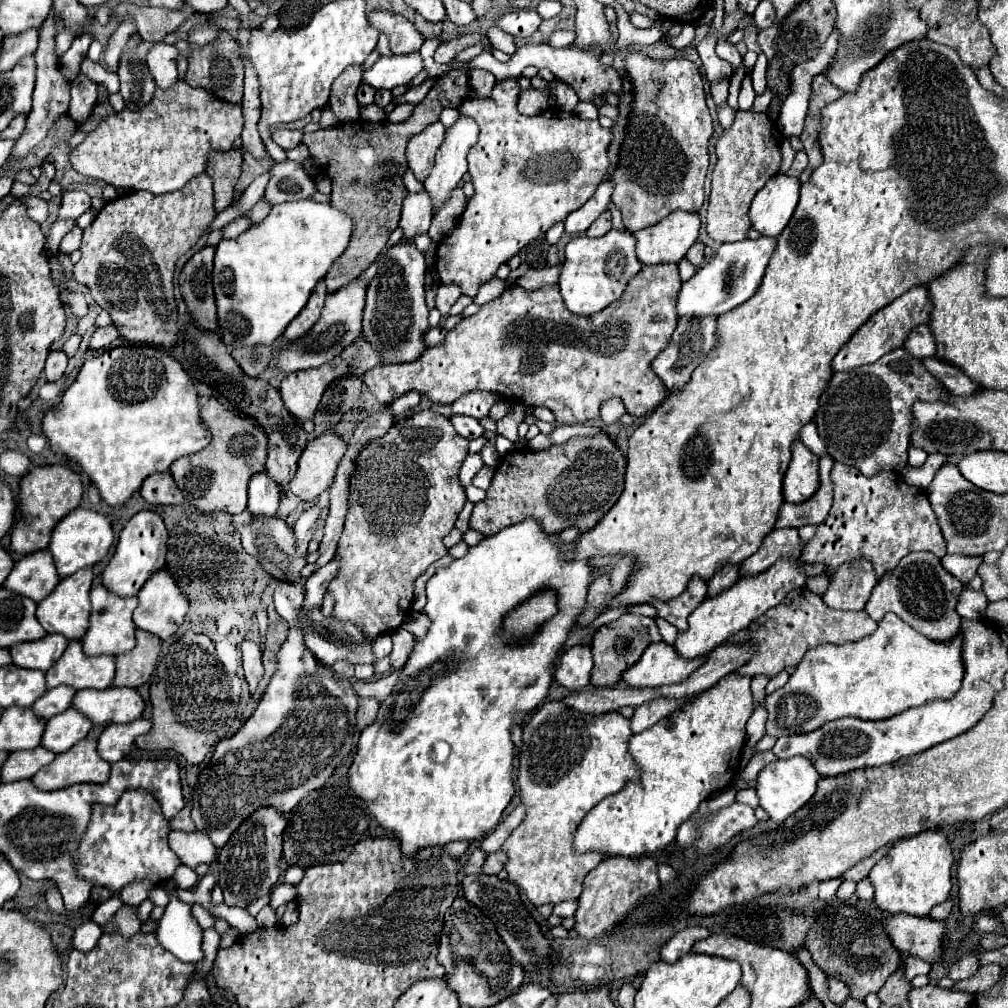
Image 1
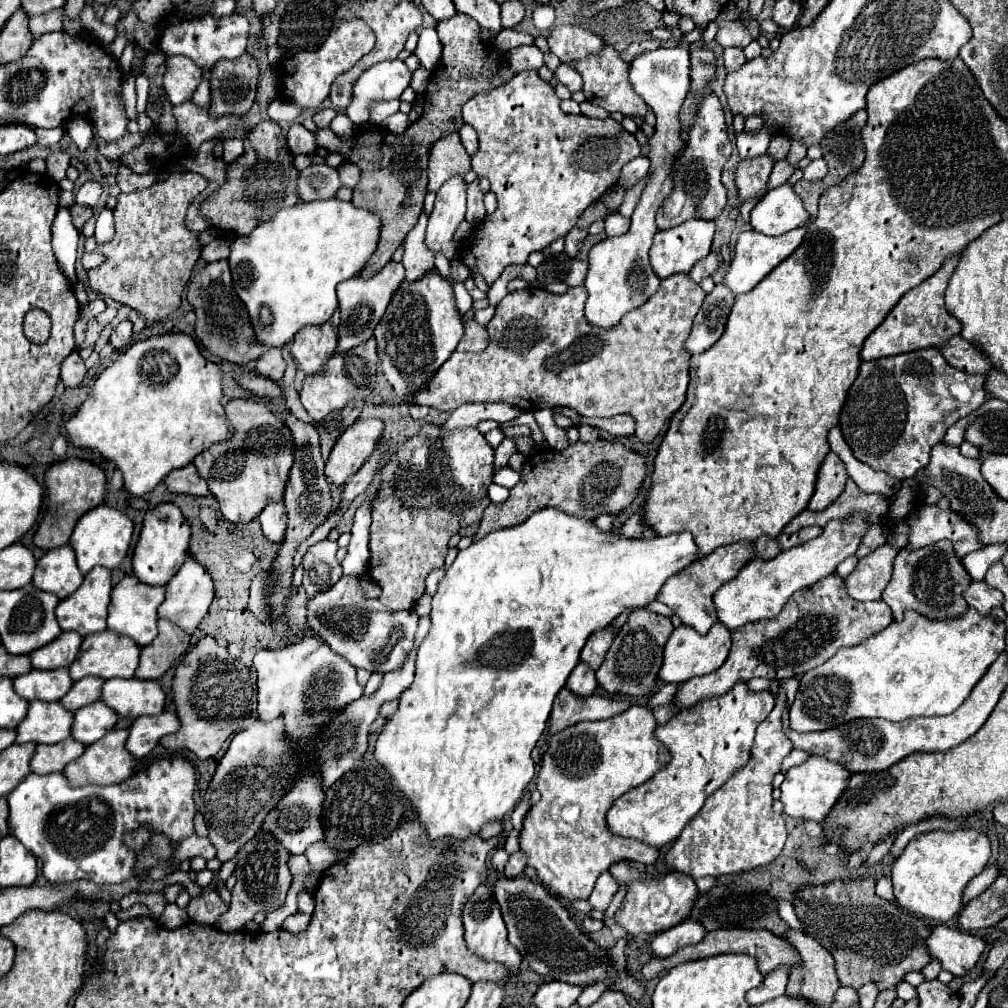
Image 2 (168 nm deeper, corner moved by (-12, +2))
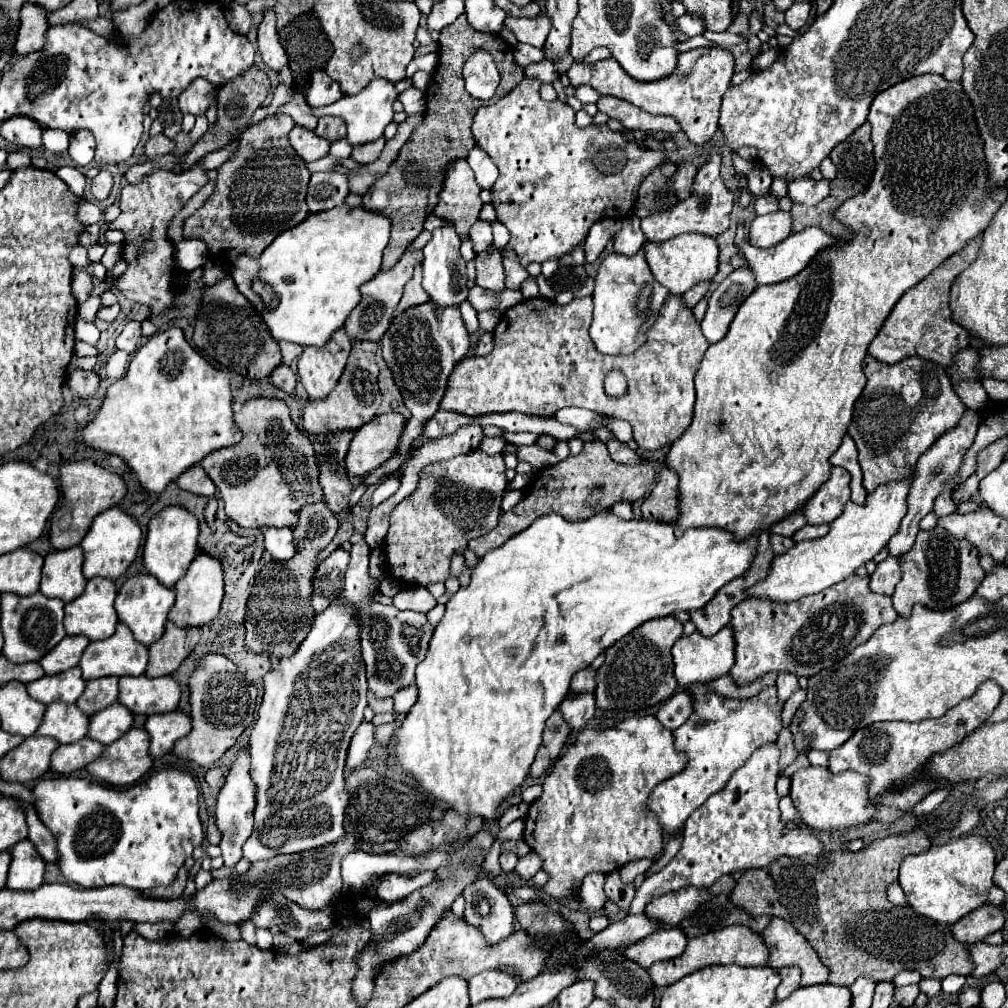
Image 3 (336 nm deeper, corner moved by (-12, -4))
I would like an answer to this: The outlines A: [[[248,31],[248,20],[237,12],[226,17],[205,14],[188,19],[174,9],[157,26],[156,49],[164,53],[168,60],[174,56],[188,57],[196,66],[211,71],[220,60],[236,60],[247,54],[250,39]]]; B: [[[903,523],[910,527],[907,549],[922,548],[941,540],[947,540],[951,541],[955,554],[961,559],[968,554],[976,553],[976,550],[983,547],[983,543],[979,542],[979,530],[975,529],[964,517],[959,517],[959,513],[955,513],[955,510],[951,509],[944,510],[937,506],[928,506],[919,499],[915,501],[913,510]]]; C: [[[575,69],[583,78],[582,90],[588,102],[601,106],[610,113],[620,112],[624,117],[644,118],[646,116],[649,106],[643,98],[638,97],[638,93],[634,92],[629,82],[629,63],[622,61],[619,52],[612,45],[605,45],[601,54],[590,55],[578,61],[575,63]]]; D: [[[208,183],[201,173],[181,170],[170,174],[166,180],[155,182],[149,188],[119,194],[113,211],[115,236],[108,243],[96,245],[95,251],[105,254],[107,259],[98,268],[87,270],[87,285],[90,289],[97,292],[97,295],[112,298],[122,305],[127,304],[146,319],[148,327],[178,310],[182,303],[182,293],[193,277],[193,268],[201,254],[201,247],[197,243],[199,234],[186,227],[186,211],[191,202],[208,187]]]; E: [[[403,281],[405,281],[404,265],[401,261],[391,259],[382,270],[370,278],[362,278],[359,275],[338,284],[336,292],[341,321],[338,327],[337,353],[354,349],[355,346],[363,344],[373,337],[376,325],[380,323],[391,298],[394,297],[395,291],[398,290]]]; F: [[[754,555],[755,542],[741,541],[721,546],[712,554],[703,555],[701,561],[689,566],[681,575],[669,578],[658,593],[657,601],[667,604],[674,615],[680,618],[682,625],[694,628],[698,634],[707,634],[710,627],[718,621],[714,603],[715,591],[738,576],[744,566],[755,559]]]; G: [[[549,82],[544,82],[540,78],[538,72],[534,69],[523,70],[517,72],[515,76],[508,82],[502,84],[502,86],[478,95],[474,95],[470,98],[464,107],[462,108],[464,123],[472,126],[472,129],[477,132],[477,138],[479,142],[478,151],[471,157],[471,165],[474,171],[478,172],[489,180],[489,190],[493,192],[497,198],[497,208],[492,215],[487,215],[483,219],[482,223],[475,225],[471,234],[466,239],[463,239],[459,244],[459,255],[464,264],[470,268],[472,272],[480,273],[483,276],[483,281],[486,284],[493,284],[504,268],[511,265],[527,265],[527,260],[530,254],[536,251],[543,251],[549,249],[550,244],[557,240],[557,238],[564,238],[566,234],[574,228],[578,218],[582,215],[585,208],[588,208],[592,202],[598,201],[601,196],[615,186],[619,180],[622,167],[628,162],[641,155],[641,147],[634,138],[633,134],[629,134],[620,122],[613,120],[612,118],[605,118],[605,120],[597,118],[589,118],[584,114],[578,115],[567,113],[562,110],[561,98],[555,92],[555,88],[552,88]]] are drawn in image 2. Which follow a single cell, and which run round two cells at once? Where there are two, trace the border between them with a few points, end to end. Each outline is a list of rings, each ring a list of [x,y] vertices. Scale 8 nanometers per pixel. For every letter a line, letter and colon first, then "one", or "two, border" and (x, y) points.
A: one
B: one
C: one
D: one
E: one
F: one
G: one

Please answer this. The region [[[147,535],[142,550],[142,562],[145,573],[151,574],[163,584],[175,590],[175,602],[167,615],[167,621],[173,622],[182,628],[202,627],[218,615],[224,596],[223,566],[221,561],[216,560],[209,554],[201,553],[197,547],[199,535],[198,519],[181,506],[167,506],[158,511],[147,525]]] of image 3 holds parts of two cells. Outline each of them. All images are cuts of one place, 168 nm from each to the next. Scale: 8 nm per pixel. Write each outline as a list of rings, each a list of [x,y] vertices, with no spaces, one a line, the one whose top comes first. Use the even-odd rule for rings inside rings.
[[[167,506],[158,511],[147,525],[147,535],[142,550],[142,562],[145,573],[151,574],[163,584],[173,588],[174,584],[184,577],[192,560],[200,552],[197,547],[199,535],[198,519],[181,506]]]
[[[199,552],[192,560],[184,577],[180,578],[173,589],[175,602],[167,615],[167,621],[182,628],[202,627],[218,615],[224,596],[223,566],[209,554]]]

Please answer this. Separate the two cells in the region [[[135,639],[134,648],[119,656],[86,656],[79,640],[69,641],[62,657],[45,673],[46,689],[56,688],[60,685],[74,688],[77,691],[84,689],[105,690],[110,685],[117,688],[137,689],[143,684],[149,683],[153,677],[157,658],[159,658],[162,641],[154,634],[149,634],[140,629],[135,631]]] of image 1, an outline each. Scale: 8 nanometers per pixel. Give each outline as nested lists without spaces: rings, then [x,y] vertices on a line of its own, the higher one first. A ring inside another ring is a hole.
[[[144,630],[135,631],[136,644],[130,652],[115,656],[116,672],[111,686],[139,688],[149,683],[161,650],[161,639]]]
[[[72,640],[62,657],[45,673],[45,686],[105,690],[112,684],[115,672],[115,656],[86,656],[79,640]]]

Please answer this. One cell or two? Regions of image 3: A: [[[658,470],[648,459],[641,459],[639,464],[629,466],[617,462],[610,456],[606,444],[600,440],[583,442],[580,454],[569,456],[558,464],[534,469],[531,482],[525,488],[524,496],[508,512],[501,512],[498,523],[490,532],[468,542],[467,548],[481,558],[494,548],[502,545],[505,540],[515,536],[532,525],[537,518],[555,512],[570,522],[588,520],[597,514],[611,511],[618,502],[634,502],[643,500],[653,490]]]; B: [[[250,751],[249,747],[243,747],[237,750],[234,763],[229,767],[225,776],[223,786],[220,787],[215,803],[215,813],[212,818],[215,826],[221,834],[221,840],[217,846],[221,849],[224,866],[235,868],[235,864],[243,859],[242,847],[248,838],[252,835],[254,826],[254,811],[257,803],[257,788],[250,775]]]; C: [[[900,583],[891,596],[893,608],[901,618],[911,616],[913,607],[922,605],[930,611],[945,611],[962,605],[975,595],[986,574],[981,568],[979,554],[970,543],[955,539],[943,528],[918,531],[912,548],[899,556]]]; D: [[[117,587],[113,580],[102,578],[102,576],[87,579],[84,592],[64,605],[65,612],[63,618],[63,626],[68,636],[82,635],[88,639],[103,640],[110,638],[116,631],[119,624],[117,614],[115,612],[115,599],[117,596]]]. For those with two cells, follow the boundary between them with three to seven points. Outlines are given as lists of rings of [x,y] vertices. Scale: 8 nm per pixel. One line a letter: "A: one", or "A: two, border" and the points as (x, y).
A: one
B: one
C: one
D: one

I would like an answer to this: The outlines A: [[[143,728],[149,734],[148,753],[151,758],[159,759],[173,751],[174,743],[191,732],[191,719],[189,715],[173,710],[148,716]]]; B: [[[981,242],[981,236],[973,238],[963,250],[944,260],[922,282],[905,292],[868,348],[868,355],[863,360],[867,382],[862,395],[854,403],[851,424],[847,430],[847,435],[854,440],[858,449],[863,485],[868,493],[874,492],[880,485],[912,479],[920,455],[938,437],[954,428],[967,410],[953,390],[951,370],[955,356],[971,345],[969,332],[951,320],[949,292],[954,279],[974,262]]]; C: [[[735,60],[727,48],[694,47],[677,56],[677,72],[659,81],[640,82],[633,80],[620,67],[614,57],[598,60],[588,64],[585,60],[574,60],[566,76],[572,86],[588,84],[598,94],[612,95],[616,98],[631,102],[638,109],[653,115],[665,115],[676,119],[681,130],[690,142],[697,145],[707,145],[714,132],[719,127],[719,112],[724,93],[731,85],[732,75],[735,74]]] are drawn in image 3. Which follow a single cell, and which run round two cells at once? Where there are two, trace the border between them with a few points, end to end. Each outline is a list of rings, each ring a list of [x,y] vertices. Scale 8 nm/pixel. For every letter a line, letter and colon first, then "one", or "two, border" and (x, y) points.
A: one
B: two, border (868, 355), (886, 362), (916, 355), (934, 361), (950, 376)
C: one

